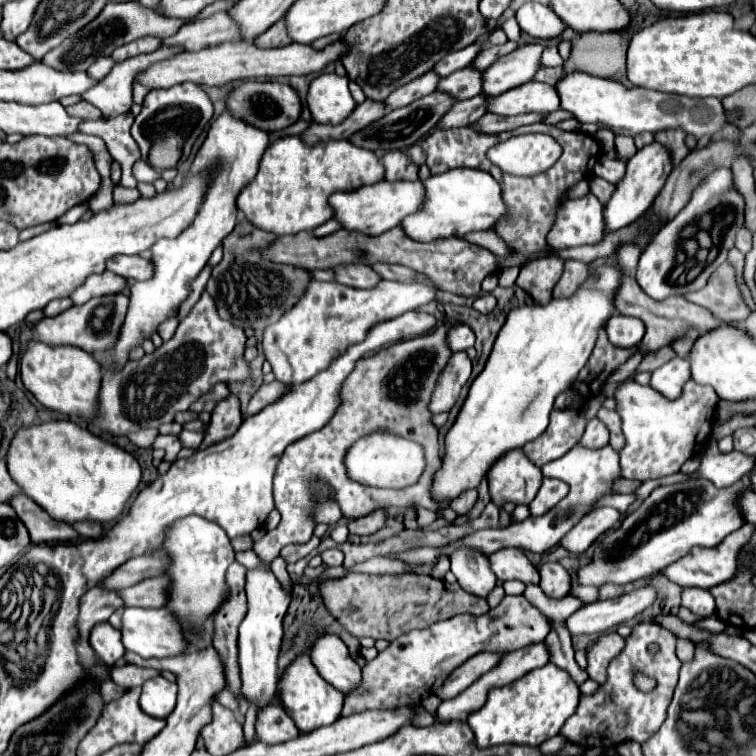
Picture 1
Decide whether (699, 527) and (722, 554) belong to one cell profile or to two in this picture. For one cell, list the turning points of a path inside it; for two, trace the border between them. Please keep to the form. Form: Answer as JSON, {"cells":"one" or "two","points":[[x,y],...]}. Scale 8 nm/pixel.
{"cells":"two","points":[[661,574],[664,568],[689,554],[694,548],[713,548],[717,546],[732,532],[739,530],[745,523]]}

